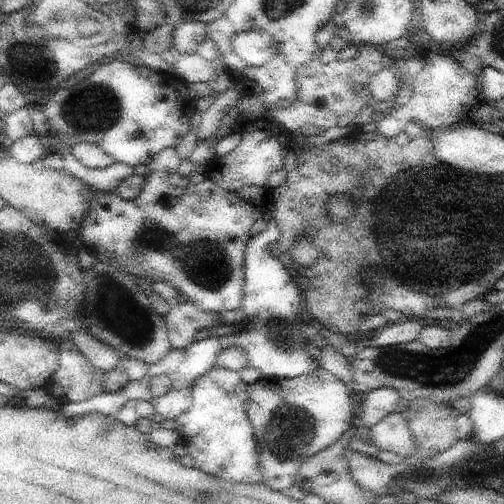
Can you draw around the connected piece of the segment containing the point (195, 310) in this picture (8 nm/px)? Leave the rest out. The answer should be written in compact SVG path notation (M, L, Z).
M184 299L183 303L172 306L163 316L172 349L186 350L194 342L196 332L222 324L219 313L205 311Z

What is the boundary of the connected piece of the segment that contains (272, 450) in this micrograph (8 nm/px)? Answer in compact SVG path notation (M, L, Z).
M324 367L312 374L291 379L261 377L247 384L246 414L254 429L266 484L287 492L294 484L300 465L334 444L351 426L354 415L351 389Z

